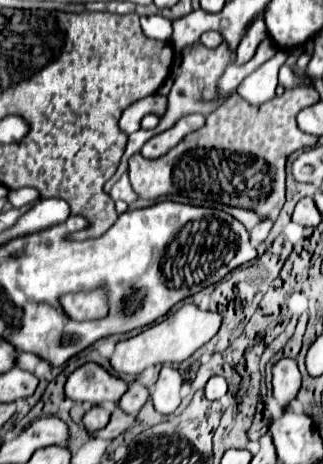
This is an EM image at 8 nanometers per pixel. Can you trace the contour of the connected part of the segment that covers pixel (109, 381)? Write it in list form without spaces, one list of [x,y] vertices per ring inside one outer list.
[[[87,362],[71,372],[65,384],[65,394],[75,402],[101,404],[105,400],[117,402],[125,394],[125,388],[125,380],[109,374],[95,362]]]

